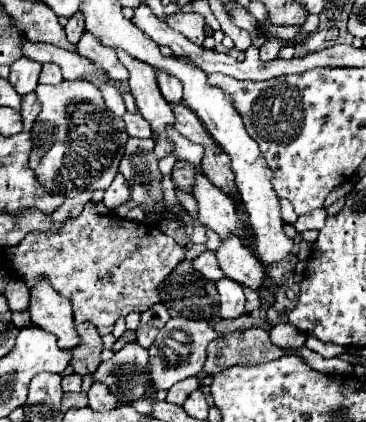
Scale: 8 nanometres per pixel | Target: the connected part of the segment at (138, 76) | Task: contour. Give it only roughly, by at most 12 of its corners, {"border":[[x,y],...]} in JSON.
{"border":[[119,51],[131,95],[157,135],[153,153],[173,153],[165,127],[175,115],[159,91],[151,65]]}

